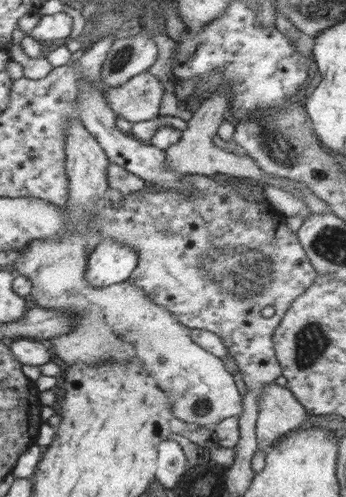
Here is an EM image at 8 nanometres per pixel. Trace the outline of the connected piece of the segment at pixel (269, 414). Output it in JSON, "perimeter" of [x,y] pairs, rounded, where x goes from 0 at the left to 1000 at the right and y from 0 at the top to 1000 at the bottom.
{"perimeter":[[[769,775],[757,795],[737,799],[746,839],[737,877],[746,905],[777,905],[812,879],[850,867],[896,863],[884,823],[827,779]]]}

